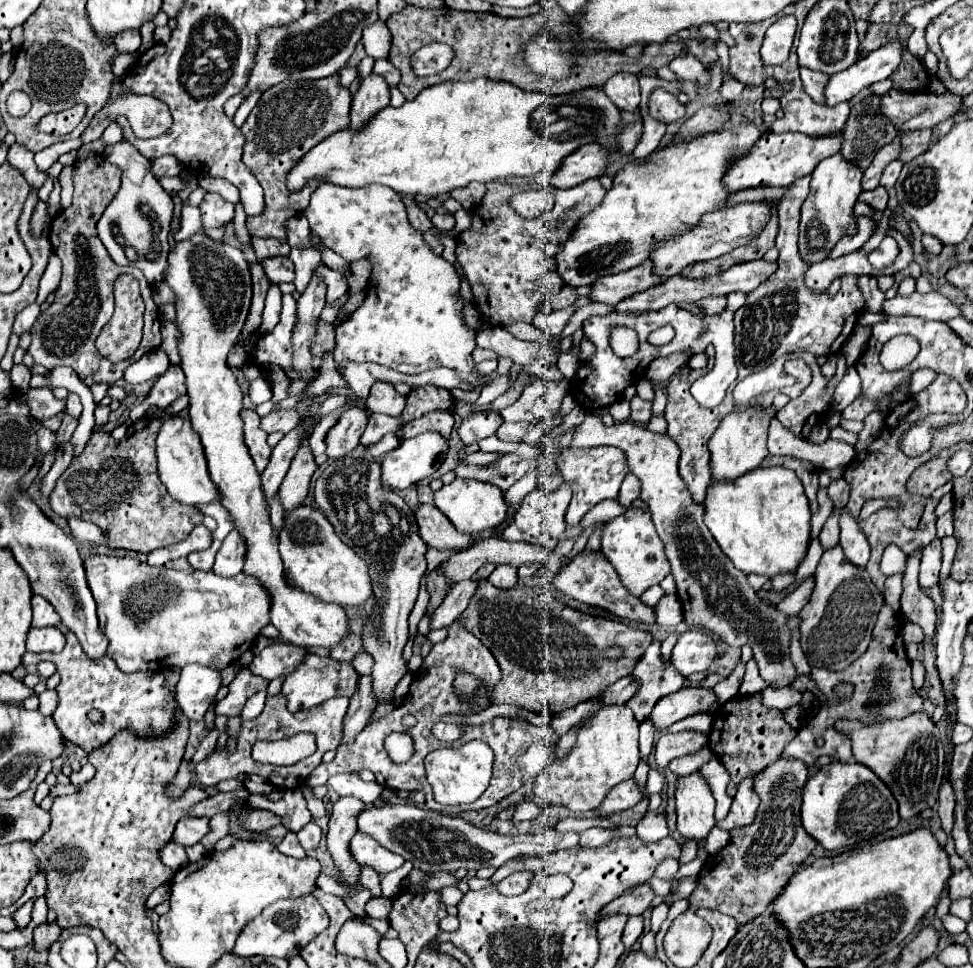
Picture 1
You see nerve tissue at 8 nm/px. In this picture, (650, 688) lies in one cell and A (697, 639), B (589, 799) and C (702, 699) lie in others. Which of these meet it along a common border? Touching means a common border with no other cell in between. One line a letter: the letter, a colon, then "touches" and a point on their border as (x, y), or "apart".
A: touches (676, 670)
B: touches (632, 713)
C: touches (662, 698)

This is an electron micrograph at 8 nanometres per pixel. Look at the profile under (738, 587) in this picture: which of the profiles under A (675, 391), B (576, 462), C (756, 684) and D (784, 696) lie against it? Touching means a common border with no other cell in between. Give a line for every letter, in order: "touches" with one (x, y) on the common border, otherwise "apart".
A: touches (679, 473)
B: touches (608, 445)
C: touches (759, 673)
D: touches (778, 687)

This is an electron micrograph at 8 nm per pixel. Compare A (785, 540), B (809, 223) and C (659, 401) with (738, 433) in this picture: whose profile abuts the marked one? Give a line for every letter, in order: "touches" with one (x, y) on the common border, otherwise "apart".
A: touches (738, 476)
B: apart
C: apart

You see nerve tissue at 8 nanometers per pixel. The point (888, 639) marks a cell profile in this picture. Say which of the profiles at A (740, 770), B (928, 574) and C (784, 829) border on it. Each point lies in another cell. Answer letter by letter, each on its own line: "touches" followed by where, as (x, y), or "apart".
A: touches (786, 744)
B: apart
C: touches (797, 761)

